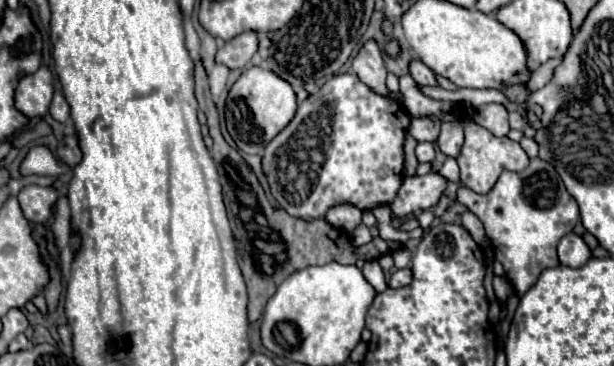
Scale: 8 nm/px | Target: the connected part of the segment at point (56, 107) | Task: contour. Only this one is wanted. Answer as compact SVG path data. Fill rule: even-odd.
M56 89L56 93L54 93L54 101L50 105L50 115L60 123L64 123L70 117L70 107L68 107L60 89Z

